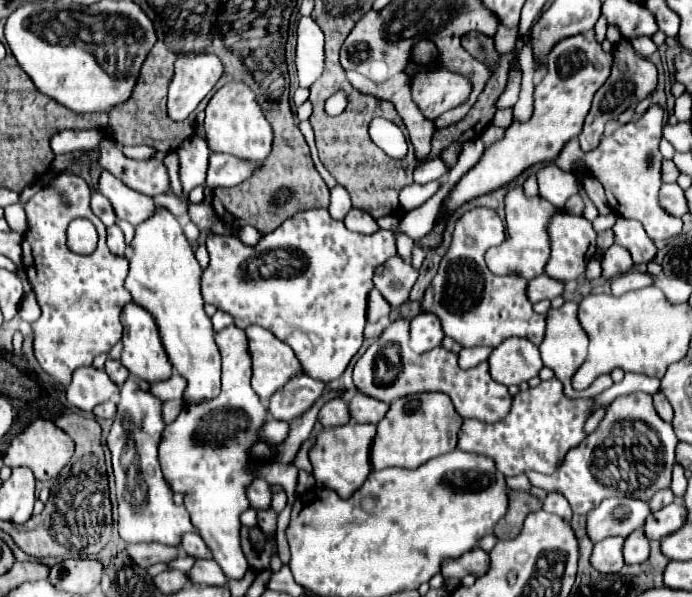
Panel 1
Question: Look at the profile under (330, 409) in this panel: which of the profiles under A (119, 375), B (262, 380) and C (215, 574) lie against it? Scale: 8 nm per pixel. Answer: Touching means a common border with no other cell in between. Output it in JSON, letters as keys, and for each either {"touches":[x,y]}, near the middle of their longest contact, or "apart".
{"A":"apart","B":"apart","C":"apart"}

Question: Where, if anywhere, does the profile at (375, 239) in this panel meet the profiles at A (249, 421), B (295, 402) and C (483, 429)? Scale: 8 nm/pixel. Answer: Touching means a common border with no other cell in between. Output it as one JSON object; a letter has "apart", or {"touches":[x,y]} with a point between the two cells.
{"A":{"touches":[238,326]},"B":{"touches":[313,378]},"C":"apart"}

